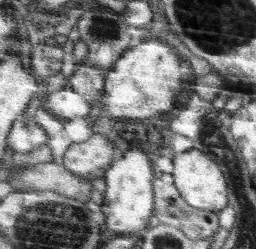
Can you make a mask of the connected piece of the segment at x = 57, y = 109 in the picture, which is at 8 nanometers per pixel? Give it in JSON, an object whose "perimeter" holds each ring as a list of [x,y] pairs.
{"perimeter":[[[66,87],[52,93],[43,100],[43,105],[52,113],[65,118],[66,120],[75,117],[88,117],[92,111],[96,110],[96,106],[87,96],[80,95],[76,88]]]}

